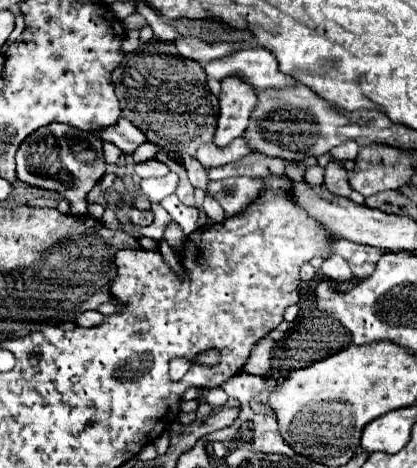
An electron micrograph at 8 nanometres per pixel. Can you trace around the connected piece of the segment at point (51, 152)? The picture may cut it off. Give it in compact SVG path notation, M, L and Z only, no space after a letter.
M40 128L18 148L16 164L18 164L18 180L42 190L60 192L70 202L72 216L86 214L88 204L84 200L88 192L94 188L94 184L106 174L106 162L96 136L92 142L92 138L80 138L78 134L78 150L74 148L66 150L60 146L60 142L56 142L56 138L48 144L48 128Z

